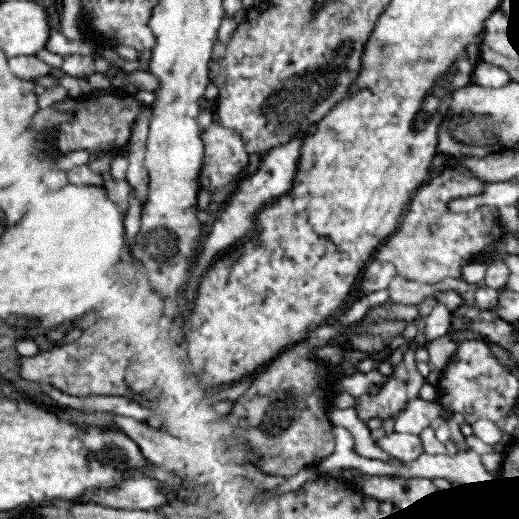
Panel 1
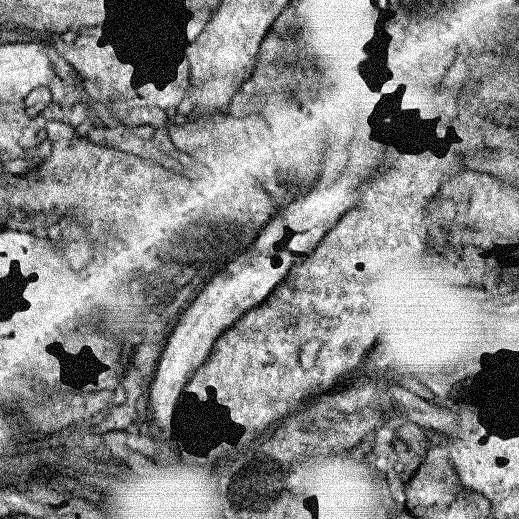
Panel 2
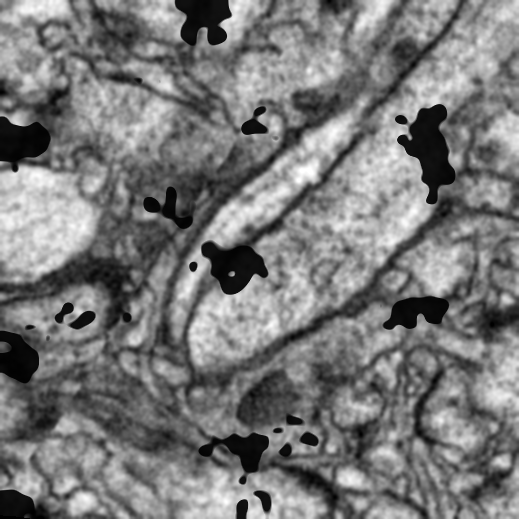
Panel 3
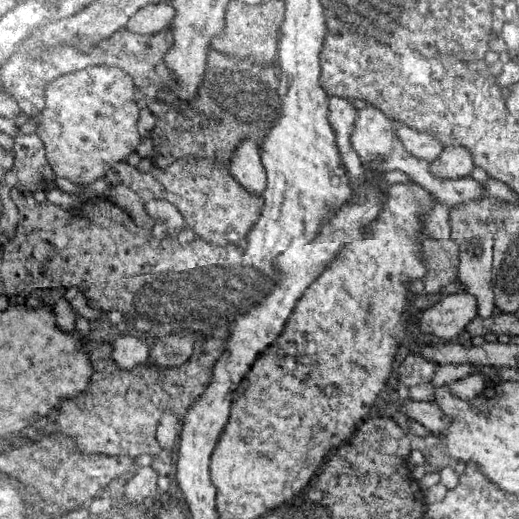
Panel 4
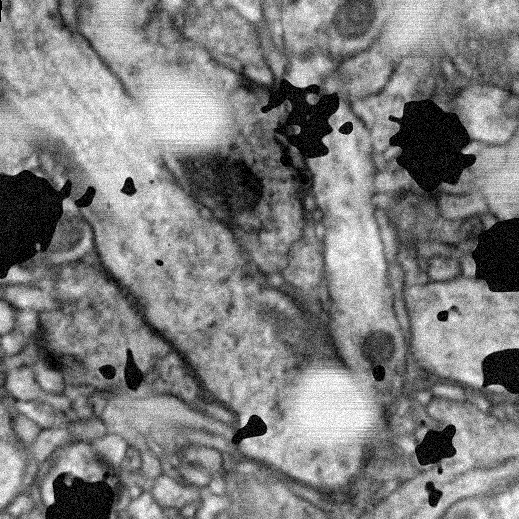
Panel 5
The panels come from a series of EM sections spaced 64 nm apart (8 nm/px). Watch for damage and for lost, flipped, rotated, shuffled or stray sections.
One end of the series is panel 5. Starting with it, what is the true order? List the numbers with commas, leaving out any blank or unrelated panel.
5, 1, 3, 2, 4

